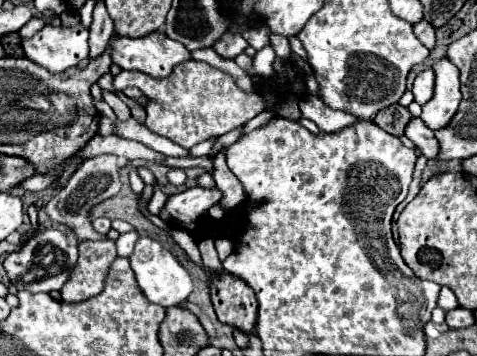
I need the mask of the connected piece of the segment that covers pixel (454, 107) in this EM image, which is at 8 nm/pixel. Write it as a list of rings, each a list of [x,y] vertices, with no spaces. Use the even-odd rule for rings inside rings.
[[[442,57],[432,65],[436,73],[436,83],[434,83],[434,95],[428,103],[422,105],[422,115],[420,119],[430,127],[430,129],[442,129],[448,125],[448,121],[454,117],[460,105],[460,73],[456,65],[448,59]]]

